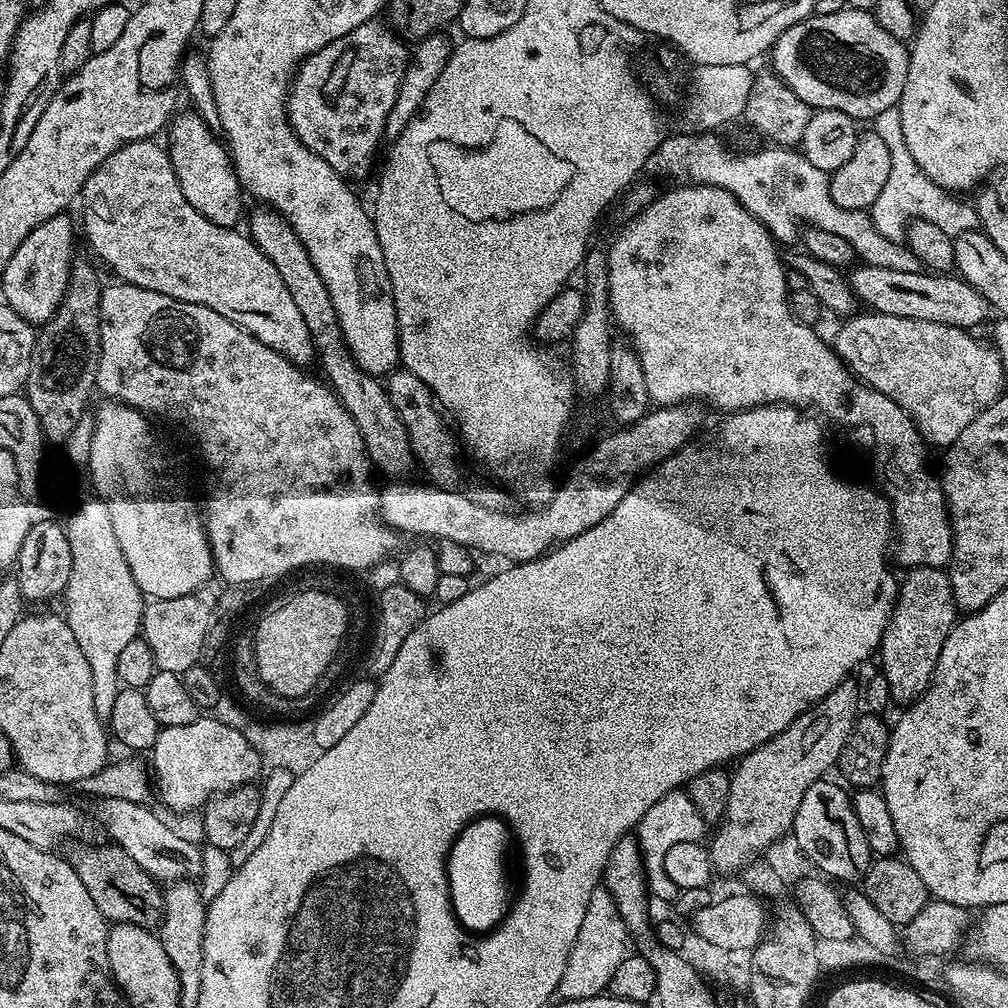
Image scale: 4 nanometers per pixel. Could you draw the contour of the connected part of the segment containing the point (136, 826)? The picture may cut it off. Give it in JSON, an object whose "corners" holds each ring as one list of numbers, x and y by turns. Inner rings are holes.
{"corners":[[100,798,95,801,96,820,104,824,108,831,107,839,115,842,148,876,158,882,175,882,192,880,200,872,204,864,204,856,184,836,179,836,164,820,159,820,148,804,126,802,123,798]]}

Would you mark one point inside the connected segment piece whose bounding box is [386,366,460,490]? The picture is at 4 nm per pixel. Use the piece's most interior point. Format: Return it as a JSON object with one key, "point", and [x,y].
{"point":[433,446]}

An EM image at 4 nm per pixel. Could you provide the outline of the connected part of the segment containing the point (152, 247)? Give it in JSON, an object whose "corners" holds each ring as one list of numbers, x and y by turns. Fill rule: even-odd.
{"corners":[[149,138,124,144,117,152,110,154,110,158,106,158,106,162,102,162,102,166,98,166,94,170,94,174,90,174,90,178,84,183,82,193,82,204,84,200,84,232,88,235,89,246,92,247,93,253,91,252,91,255,101,265,104,263,116,275,113,277,119,278,125,284,133,284,146,290,154,290,158,294,166,294,170,298,178,298,182,302,206,306,210,310,214,310,214,314,222,314,222,318,234,322,234,326,238,326,254,338,258,338,258,342,270,346,275,352,280,352,290,363,301,366,308,366,311,360,313,363,317,359,317,354,316,347,312,345,312,335,306,326,306,321,302,319,302,313,298,311,298,305,295,304,293,296,290,295,290,290,286,290,286,282,282,282,282,274,278,274,274,262,270,262,270,258,266,258,266,254,262,254,262,250,252,241,251,236,236,228,218,226,214,222,210,222,210,218,198,214,198,210,194,210,194,206,190,206,190,202,186,202,186,194,182,194,182,190,178,186,176,171,172,169,172,159,168,157,167,151,161,145,159,148,156,143,155,139]]}

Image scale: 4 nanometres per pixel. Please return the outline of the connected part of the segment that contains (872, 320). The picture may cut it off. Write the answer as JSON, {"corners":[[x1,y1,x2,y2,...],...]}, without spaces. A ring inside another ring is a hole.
{"corners":[[871,310,863,314,865,316,856,314,845,319,841,323,844,325,836,332,834,347,841,362,857,380,893,400,915,422,920,436,929,445,937,444,940,450,947,450,958,438,958,434,962,434,962,430,966,430,966,426,970,426,970,422,974,422,974,418,986,410,986,406,1005,395,1006,373,1002,370,999,354,991,343,983,344,975,340,971,331,946,326,942,322,898,318]]}

